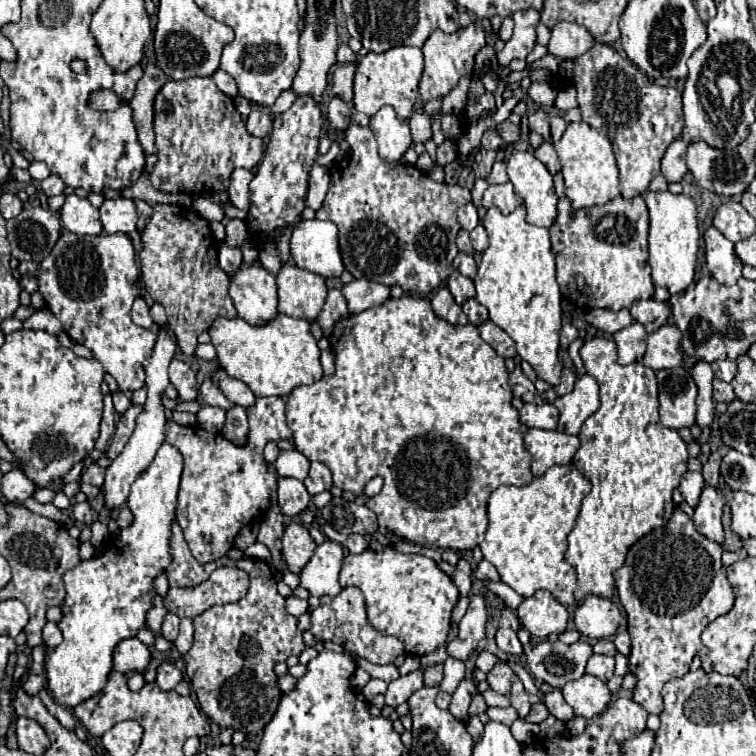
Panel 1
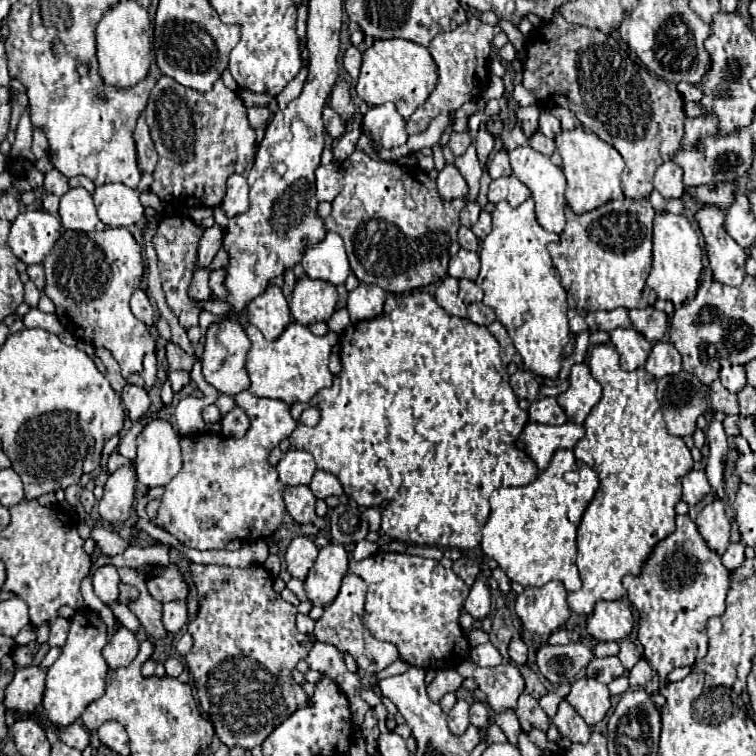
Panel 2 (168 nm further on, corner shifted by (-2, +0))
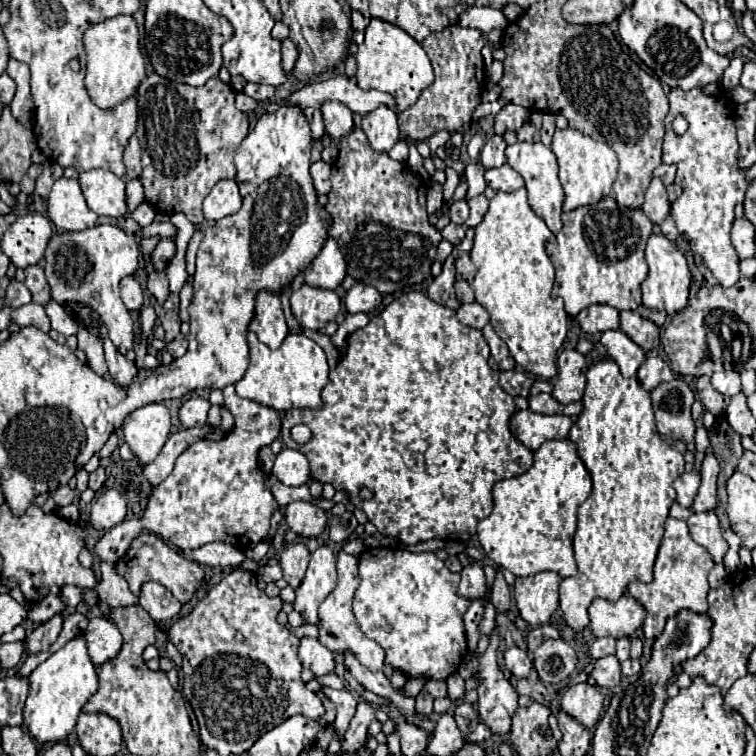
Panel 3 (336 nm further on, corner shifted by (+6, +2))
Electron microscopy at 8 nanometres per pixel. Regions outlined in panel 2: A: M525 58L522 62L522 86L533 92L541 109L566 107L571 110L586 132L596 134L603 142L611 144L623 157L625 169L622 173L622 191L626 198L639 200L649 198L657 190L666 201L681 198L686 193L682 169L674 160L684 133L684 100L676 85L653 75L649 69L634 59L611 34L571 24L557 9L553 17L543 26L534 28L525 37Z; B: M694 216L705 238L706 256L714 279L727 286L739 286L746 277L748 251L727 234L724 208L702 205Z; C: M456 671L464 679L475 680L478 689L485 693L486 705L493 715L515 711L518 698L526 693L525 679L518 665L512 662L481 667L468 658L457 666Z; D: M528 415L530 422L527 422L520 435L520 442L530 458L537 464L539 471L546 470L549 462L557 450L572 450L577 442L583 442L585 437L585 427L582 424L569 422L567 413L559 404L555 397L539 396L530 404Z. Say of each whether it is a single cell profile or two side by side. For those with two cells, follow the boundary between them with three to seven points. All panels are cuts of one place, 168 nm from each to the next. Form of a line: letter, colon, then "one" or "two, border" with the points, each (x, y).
A: two, border (671, 161), (665, 161), (654, 172), (652, 178), (654, 188)
B: one
C: one
D: two, border (568, 421), (559, 424), (530, 422)

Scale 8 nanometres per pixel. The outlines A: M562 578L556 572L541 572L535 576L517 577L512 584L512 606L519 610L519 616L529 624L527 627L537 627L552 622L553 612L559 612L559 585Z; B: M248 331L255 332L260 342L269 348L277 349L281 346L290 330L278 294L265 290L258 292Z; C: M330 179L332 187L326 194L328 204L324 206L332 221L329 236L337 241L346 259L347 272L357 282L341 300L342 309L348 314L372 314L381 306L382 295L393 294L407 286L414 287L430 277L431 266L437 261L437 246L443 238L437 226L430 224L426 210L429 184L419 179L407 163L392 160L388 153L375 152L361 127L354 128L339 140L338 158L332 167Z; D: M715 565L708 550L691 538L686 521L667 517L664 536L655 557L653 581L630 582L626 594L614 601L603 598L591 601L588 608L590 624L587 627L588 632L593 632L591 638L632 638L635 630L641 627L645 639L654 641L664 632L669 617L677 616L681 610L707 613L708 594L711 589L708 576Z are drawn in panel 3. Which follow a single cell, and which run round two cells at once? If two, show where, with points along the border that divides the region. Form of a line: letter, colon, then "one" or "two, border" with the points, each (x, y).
A: one
B: one
C: two, border (357, 282), (362, 281), (372, 285), (382, 294)
D: two, border (625, 594), (630, 595), (644, 610), (641, 626)

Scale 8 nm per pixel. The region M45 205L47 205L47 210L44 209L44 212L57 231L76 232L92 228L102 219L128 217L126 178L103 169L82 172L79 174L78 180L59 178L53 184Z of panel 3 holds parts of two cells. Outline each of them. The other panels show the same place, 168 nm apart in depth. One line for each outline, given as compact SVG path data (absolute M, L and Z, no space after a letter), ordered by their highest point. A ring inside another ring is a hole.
M103 169L88 170L78 176L87 207L100 218L129 216L126 204L126 178Z
M62 177L55 181L45 205L44 212L57 231L86 230L102 220L87 207L80 184L73 178Z

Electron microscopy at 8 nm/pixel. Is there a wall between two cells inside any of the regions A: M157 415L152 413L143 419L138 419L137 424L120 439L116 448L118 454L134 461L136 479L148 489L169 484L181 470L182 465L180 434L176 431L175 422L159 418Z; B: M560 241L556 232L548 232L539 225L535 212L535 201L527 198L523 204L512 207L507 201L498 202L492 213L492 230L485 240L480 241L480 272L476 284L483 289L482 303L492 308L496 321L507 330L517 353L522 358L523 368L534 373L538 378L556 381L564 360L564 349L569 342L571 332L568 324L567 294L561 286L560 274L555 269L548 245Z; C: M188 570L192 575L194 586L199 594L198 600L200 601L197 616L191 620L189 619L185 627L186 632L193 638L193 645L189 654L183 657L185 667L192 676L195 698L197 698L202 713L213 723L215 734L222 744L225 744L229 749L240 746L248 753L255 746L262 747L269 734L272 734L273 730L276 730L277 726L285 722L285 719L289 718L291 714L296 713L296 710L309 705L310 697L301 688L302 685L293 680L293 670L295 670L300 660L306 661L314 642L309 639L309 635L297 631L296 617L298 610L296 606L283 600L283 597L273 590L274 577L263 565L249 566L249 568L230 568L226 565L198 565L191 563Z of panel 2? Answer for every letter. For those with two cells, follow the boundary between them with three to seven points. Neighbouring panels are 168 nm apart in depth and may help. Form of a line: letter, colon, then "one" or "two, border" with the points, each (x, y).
A: two, border (158, 417), (153, 417), (147, 421), (138, 432), (135, 438), (134, 460)
B: one
C: one

